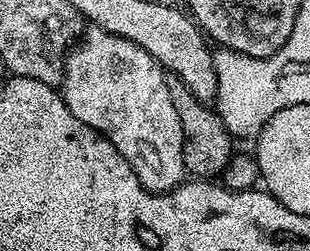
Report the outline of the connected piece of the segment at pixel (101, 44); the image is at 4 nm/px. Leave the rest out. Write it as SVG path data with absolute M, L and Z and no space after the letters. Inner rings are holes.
M89 26L64 60L62 94L78 121L105 135L114 149L126 157L147 191L172 191L185 182L182 121L174 105L170 105L164 68L142 45Z

